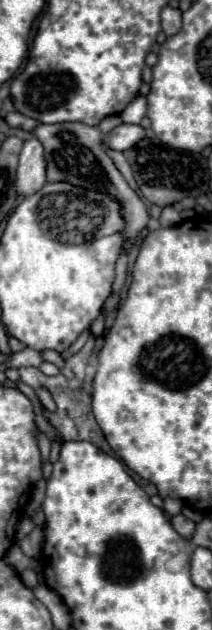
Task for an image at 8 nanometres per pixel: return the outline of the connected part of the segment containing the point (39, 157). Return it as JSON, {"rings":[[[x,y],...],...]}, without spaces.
{"rings":[[[30,138],[24,142],[24,148],[20,152],[20,164],[18,164],[18,176],[16,186],[18,192],[28,196],[32,192],[38,192],[46,184],[46,156],[44,146],[38,138]]]}

